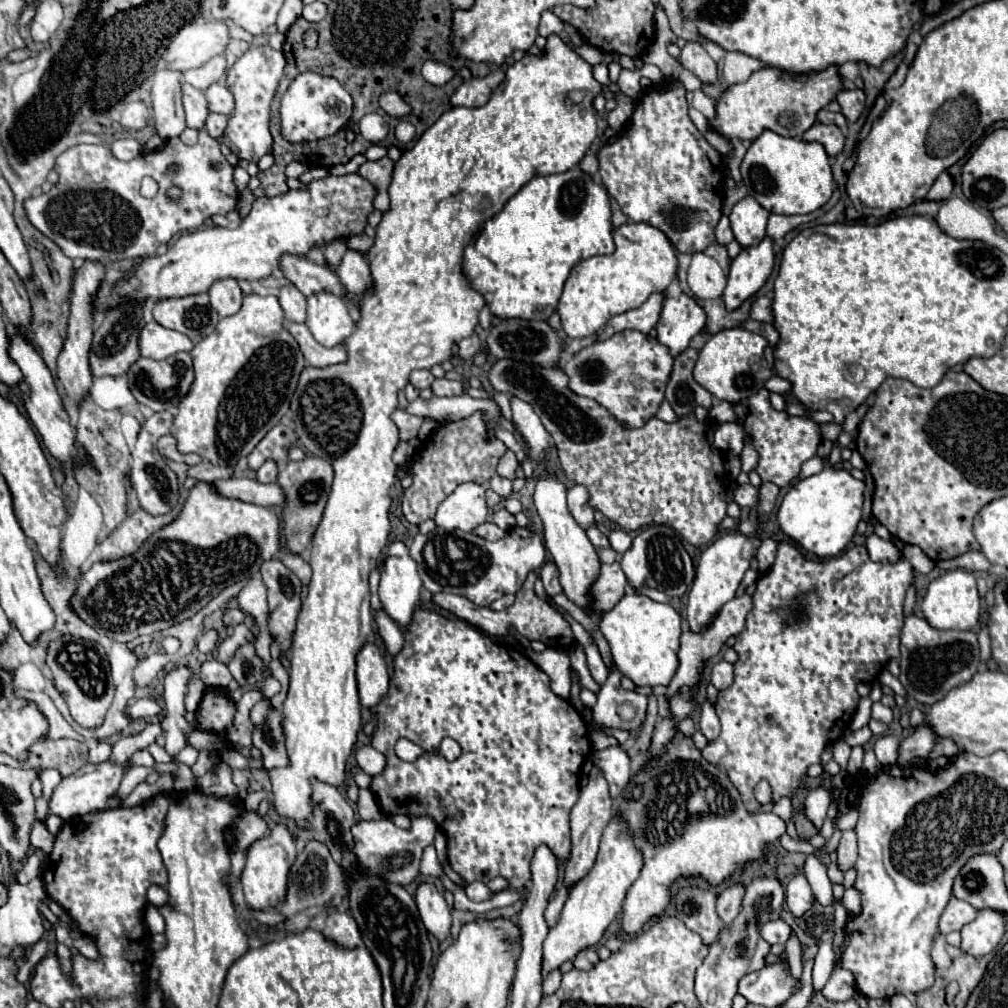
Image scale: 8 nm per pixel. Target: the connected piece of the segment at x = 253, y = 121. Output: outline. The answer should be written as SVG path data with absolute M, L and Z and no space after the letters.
M269 45L251 47L243 53L235 65L227 71L227 89L235 97L235 111L229 115L229 125L225 129L225 145L239 157L249 163L257 163L263 155L271 153L271 133L269 133L269 107L277 89L277 83L283 75L285 57L281 51L271 49Z

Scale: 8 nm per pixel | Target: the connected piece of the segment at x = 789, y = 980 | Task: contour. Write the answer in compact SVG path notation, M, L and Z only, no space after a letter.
M767 965L761 971L749 973L739 981L739 993L755 1005L779 1007L799 989L799 981L795 981L783 965Z

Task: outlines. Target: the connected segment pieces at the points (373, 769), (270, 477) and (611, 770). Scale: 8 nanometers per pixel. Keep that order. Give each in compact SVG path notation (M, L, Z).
M371 745L359 747L355 751L355 759L357 759L357 765L367 775L379 775L385 769L385 757L383 757L383 753L379 753L377 749L373 749Z
M265 461L261 469L257 471L257 481L259 483L275 483L277 479L277 465L275 461Z
M619 745L607 747L603 751L593 751L591 761L607 779L611 797L617 799L631 779L631 761L629 761L627 751Z

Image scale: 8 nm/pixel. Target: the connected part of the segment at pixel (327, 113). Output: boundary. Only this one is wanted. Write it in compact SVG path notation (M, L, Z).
M301 73L285 93L281 105L281 133L291 143L303 141L317 141L335 135L341 127L349 123L353 115L353 101L351 95L333 79L333 77L319 77L317 73Z

